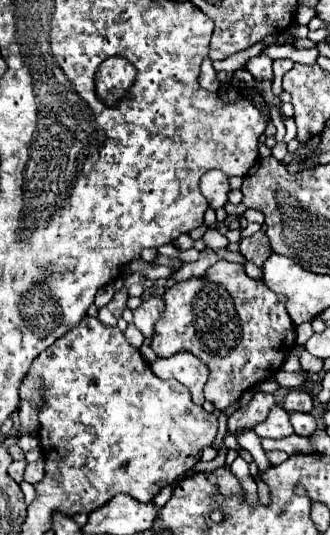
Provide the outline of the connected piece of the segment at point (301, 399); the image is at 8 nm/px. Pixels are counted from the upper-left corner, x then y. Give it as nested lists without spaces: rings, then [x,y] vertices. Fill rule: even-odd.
[[[290,390],[284,398],[284,410],[288,412],[312,412],[312,398],[306,390]]]

